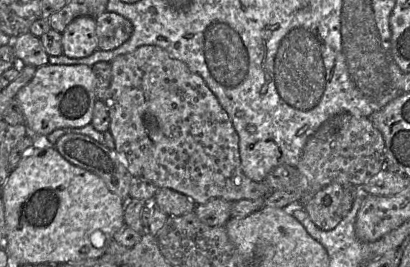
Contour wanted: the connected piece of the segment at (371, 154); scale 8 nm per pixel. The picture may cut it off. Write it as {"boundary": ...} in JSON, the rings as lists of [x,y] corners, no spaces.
{"boundary":[[[348,112],[336,114],[326,120],[307,140],[296,166],[300,177],[295,188],[289,191],[271,191],[265,197],[264,207],[284,208],[293,202],[306,204],[315,193],[333,183],[362,187],[384,165],[384,140],[371,118]]]}

